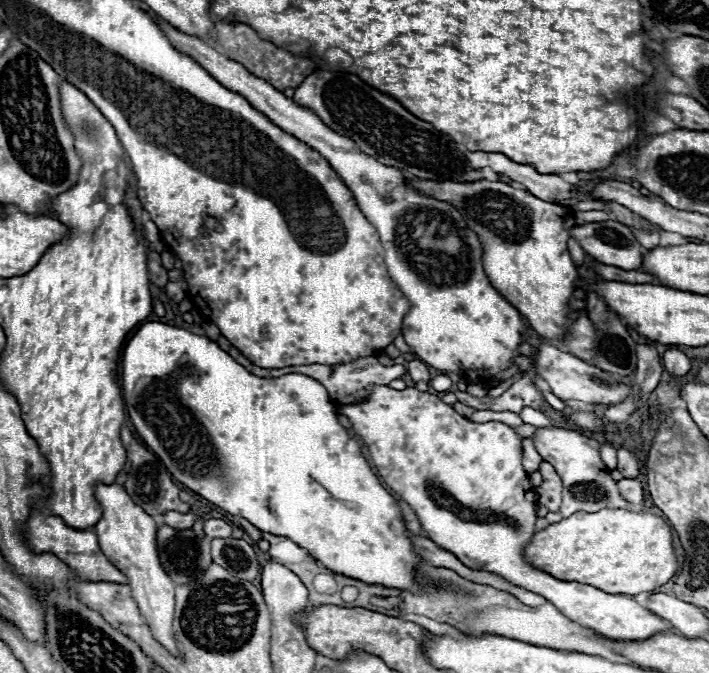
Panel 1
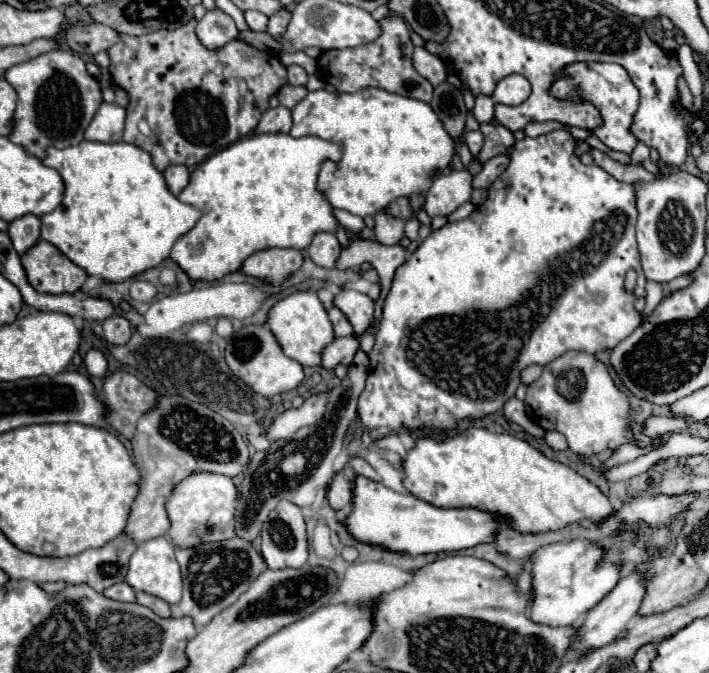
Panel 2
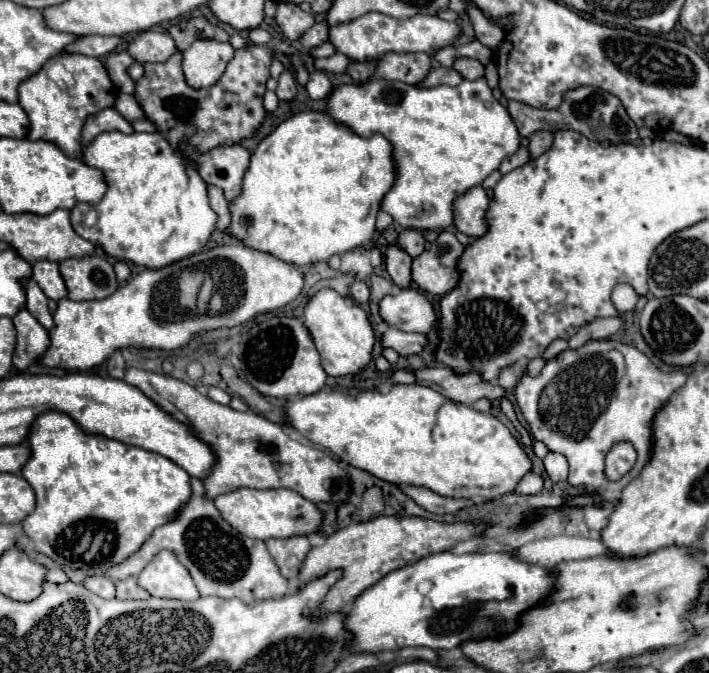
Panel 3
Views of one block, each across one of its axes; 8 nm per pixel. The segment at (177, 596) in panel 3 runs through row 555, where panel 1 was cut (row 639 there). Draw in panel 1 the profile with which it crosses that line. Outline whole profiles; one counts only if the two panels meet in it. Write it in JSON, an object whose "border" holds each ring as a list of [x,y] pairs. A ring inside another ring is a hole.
{"border":[[[96,484],[94,496],[102,506],[102,518],[94,526],[102,552],[112,560],[112,564],[128,576],[132,596],[138,602],[142,616],[148,620],[148,626],[154,638],[176,654],[176,642],[172,632],[174,618],[174,588],[176,584],[164,572],[158,550],[156,550],[156,522],[142,508],[136,508],[132,498],[120,484]]]}

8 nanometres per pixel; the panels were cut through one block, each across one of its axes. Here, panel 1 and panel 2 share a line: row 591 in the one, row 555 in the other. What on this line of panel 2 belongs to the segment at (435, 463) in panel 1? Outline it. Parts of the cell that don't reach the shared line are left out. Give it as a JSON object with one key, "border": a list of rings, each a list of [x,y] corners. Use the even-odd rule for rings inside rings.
{"border":[[[588,540],[548,544],[532,552],[526,560],[532,574],[532,600],[528,606],[528,616],[532,618],[532,622],[546,626],[572,626],[584,612],[594,608],[616,586],[620,578],[620,566],[598,566],[596,560],[600,558],[602,548]]]}

